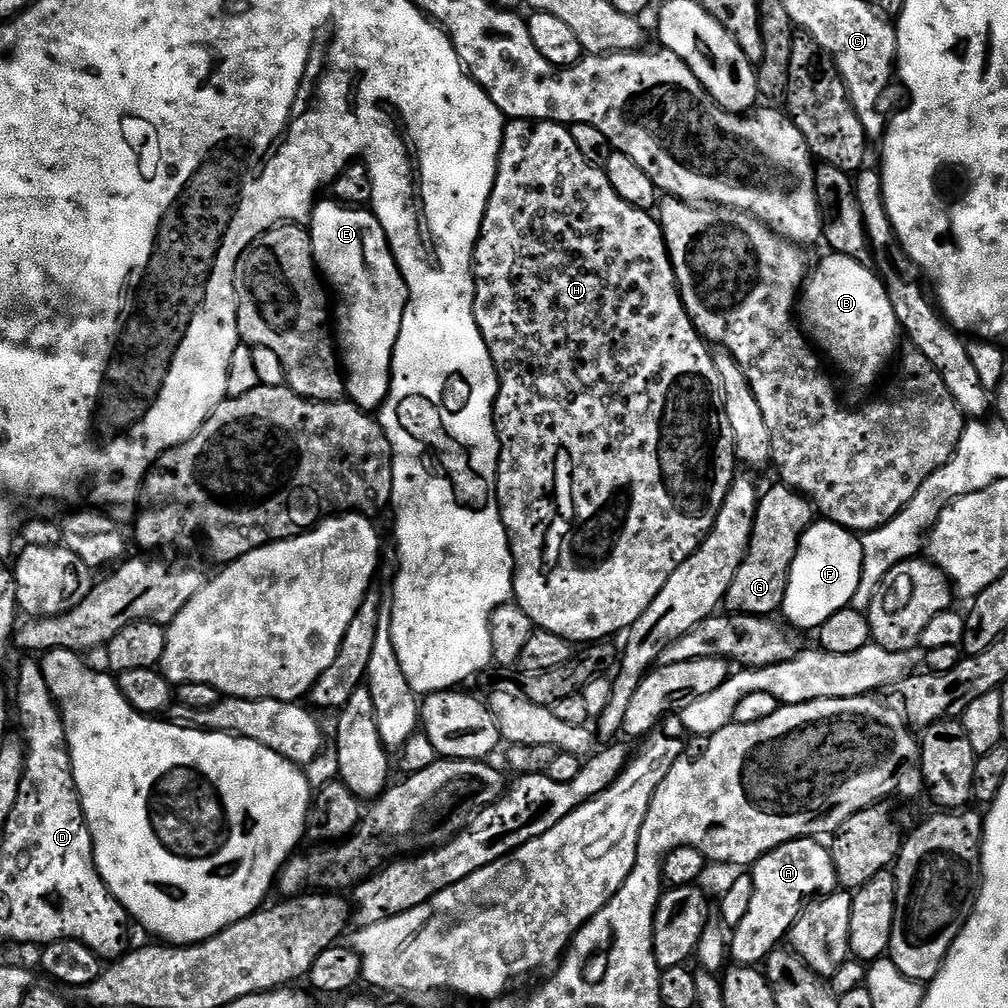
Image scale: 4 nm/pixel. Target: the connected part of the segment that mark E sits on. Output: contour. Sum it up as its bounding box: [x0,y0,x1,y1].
[312,198,408,414]

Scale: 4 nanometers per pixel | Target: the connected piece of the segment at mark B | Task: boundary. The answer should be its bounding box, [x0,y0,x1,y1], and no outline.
[802,254,898,388]

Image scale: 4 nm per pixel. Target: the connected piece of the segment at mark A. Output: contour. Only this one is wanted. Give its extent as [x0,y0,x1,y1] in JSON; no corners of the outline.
[730,839,837,965]

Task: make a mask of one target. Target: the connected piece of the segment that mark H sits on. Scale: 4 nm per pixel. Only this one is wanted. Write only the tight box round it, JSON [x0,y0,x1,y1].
[474,119,738,646]

